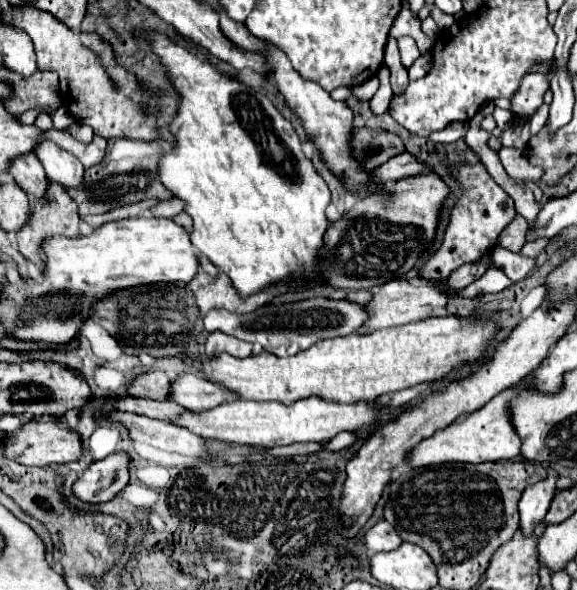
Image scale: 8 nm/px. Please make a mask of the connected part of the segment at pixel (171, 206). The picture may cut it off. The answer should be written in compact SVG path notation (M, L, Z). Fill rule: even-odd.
M173 197L173 199L167 199L167 201L155 203L149 211L151 211L153 217L175 217L177 213L183 211L183 207L185 207L183 201L179 201L177 197Z

